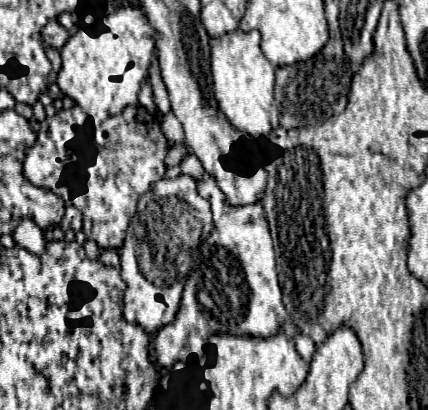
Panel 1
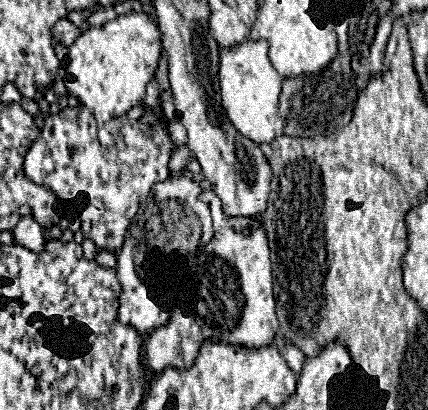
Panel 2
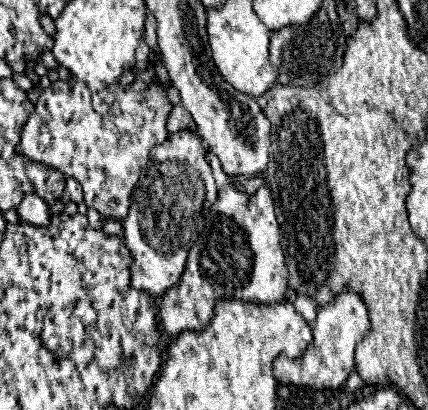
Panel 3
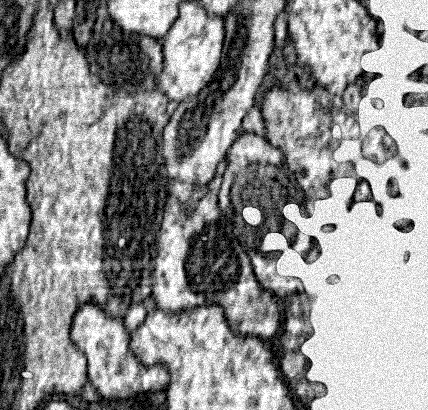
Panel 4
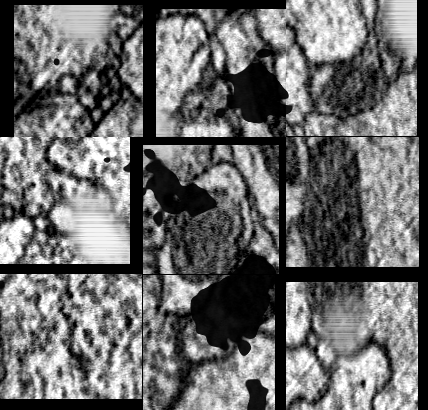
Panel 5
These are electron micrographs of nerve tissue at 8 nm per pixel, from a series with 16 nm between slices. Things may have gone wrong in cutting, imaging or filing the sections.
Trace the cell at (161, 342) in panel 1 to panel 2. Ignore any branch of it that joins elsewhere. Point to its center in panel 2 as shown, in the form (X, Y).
(230, 299)

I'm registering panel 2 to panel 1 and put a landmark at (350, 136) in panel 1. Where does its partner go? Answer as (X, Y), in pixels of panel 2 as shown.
(354, 150)

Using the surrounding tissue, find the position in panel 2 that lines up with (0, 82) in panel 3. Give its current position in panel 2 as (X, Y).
(7, 104)

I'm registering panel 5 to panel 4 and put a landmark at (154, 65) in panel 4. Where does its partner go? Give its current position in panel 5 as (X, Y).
(318, 91)

